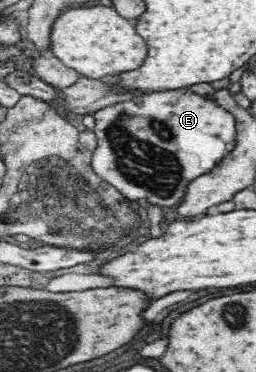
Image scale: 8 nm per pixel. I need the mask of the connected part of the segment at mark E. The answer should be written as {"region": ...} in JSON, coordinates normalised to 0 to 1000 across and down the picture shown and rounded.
{"region":[[[738,237],[543,253],[371,304],[367,355],[383,379],[359,406],[355,452],[418,492],[457,505],[504,540],[570,535],[629,556],[699,551],[754,478],[816,465],[918,395],[918,312],[832,263],[777,255]]]}

